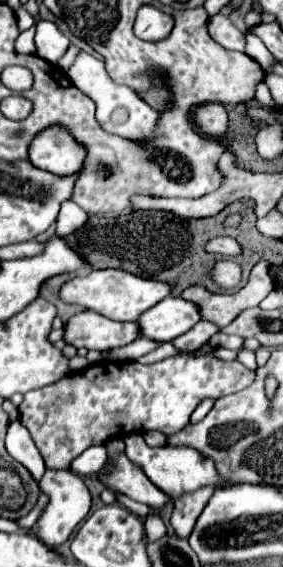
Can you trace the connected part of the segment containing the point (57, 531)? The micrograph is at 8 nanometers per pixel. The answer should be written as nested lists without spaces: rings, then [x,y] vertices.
[[[45,470],[39,488],[41,488],[41,492],[49,494],[49,504],[45,506],[45,512],[39,518],[39,522],[33,526],[31,534],[35,534],[39,540],[43,540],[49,548],[55,548],[57,544],[63,544],[71,536],[75,526],[89,514],[91,494],[89,494],[85,482],[71,470]]]

